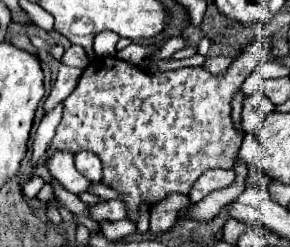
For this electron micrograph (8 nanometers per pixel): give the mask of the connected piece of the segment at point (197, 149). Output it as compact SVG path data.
M268 38L256 40L250 48L246 48L228 68L224 76L212 76L202 66L198 68L178 68L158 74L146 74L134 64L128 64L120 58L104 56L94 58L92 64L80 76L76 90L64 100L62 120L56 128L52 142L46 148L44 162L48 162L54 152L80 152L90 150L102 160L104 170L104 184L122 192L124 202L128 206L128 218L138 220L138 206L142 202L154 204L162 200L166 194L188 194L194 180L212 168L232 170L236 164L236 156L242 144L238 130L234 128L232 120L232 96L242 86L246 76L254 70L260 56L268 58L272 50L272 42Z

